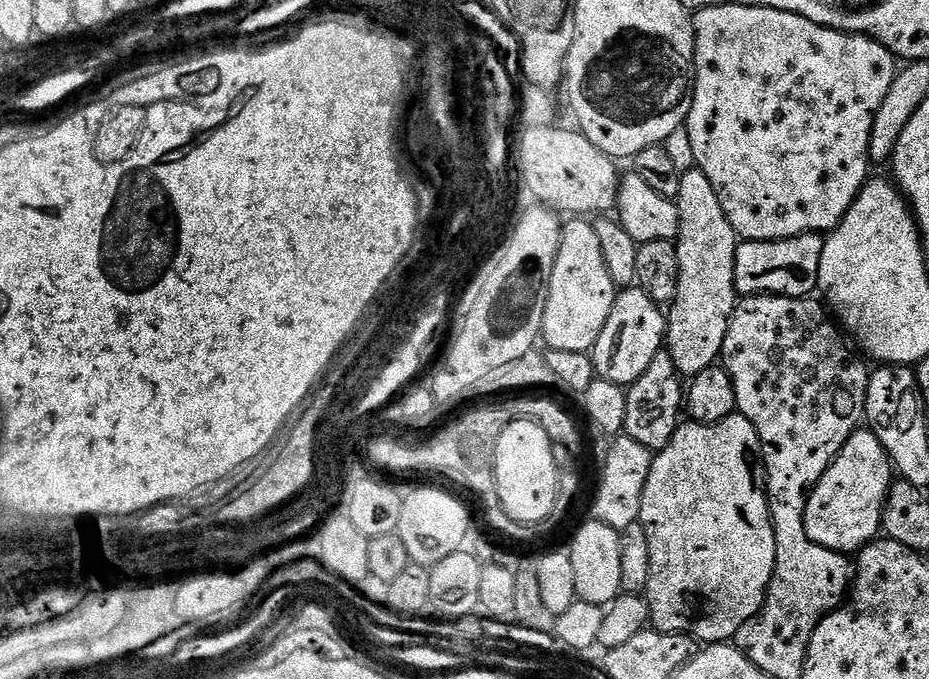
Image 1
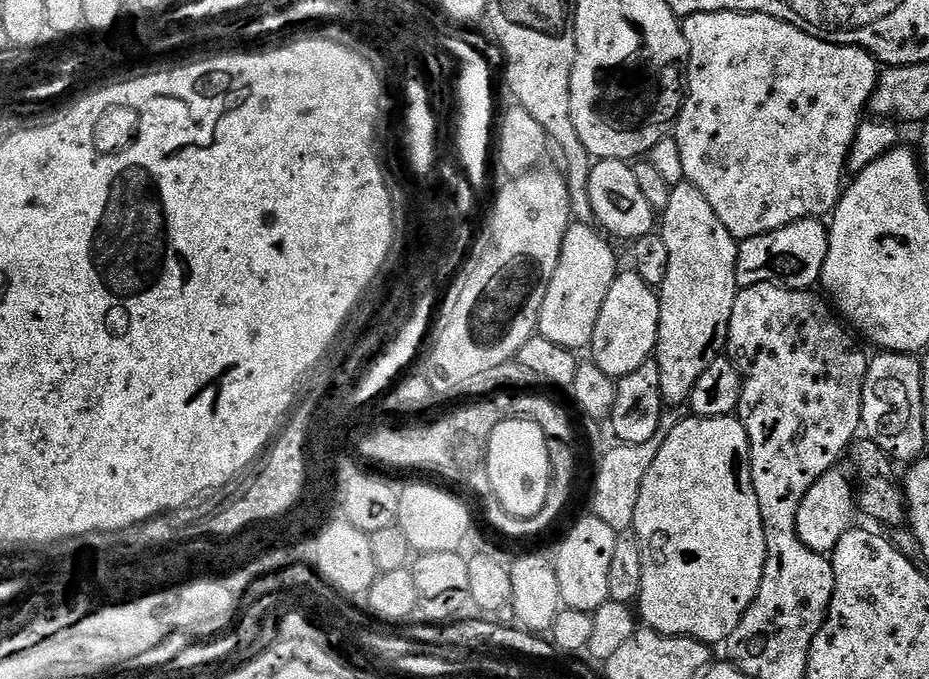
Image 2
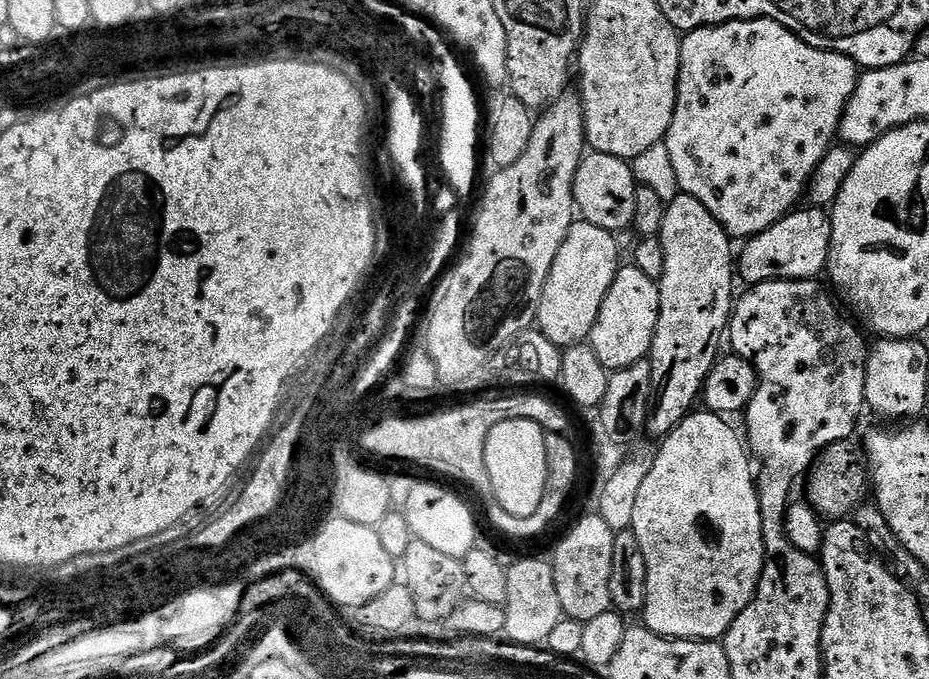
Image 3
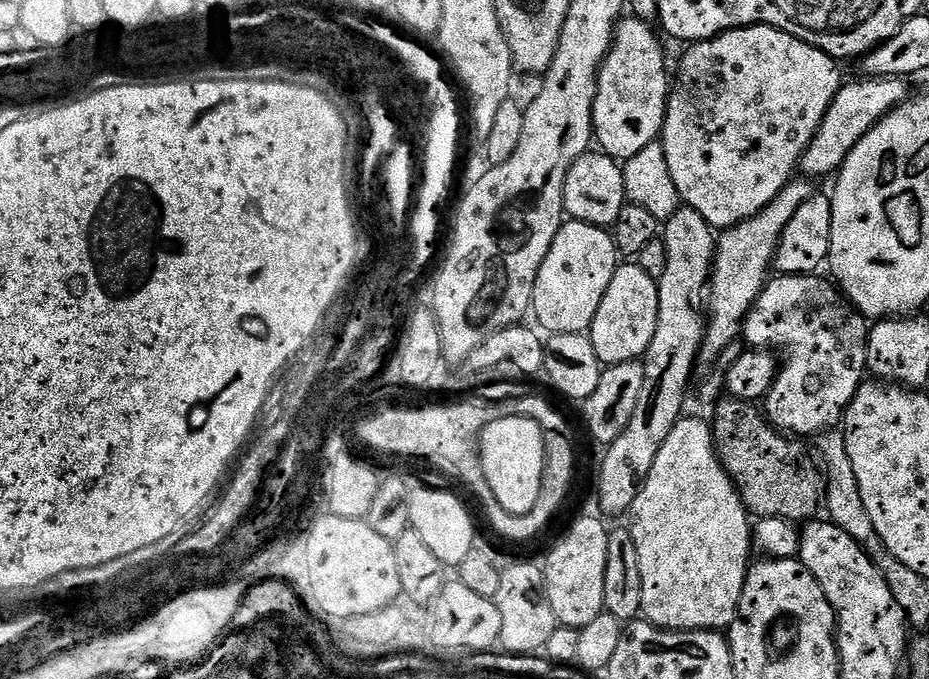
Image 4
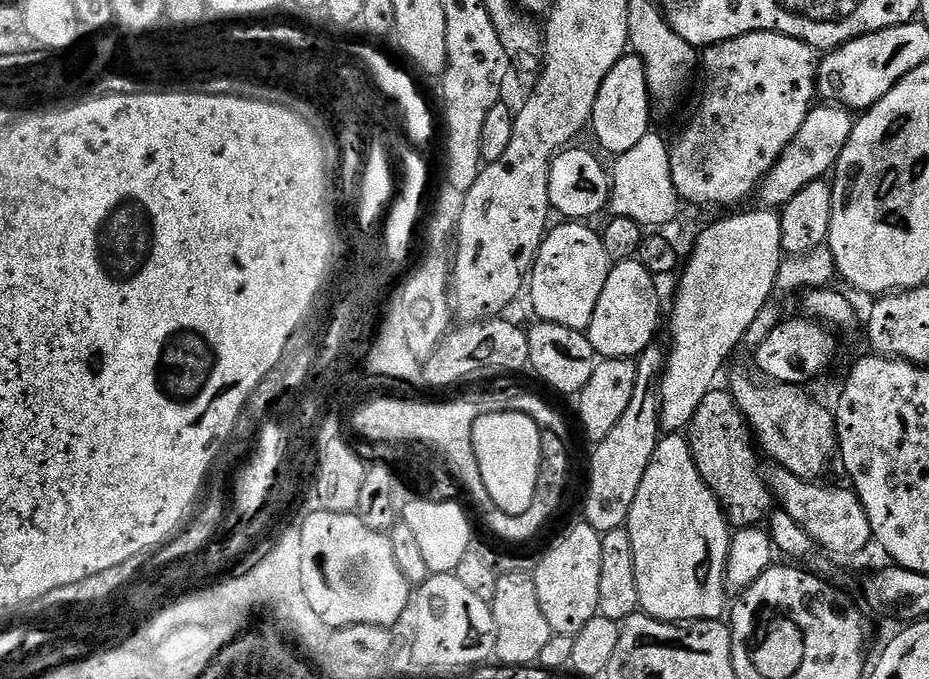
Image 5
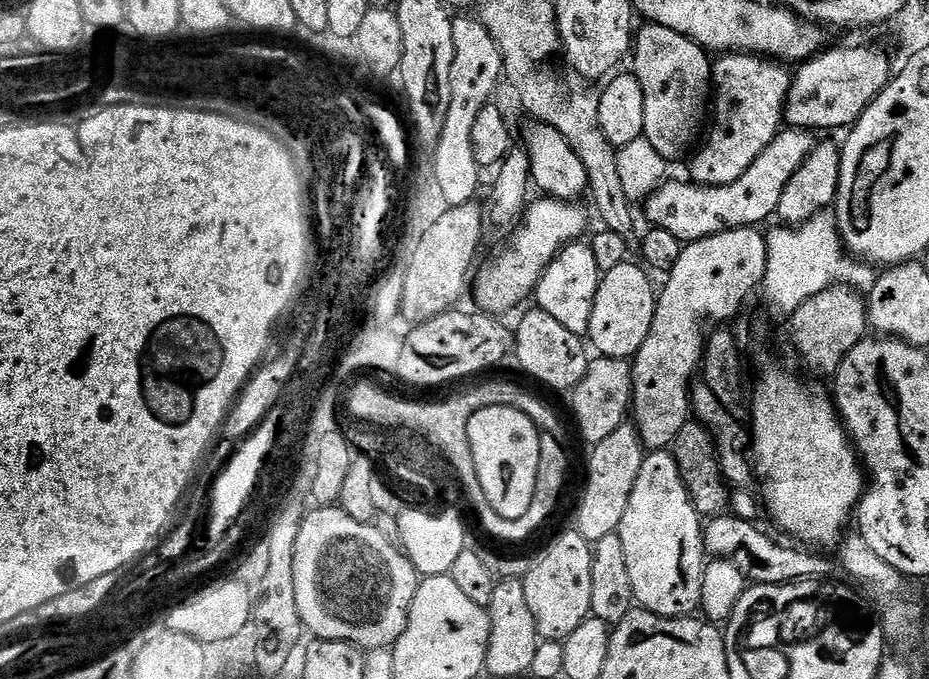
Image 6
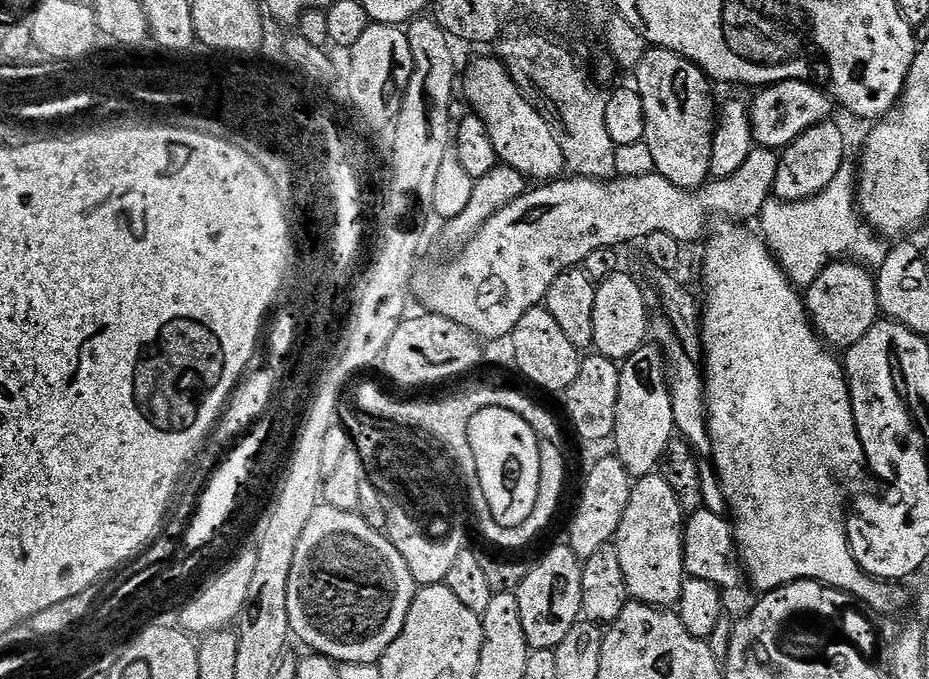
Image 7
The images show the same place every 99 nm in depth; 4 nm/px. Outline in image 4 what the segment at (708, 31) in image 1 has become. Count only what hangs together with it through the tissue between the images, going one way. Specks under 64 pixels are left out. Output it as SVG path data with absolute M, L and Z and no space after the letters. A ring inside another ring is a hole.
M751 24L748 28L731 28L728 32L721 32L712 40L698 40L680 60L680 77L675 77L674 91L668 97L668 109L664 119L664 131L660 133L659 143L666 150L666 166L670 166L670 178L674 178L674 186L678 186L681 201L687 207L698 210L702 218L714 230L733 228L744 220L754 218L788 185L797 171L802 154L810 146L826 110L830 110L830 102L842 87L840 80L841 65L828 56L821 48L810 46L790 34L765 24Z

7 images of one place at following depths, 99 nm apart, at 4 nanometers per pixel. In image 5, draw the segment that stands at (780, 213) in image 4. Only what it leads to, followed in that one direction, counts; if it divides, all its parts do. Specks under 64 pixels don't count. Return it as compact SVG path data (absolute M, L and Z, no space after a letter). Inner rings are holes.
M756 206L753 212L740 212L737 216L728 216L725 220L716 220L709 228L704 228L700 232L700 237L696 240L696 246L692 250L692 257L687 257L686 263L683 265L680 278L680 289L676 292L676 301L672 304L672 349L669 347L666 352L666 363L664 366L664 378L660 387L660 426L665 433L680 434L687 429L689 422L694 418L694 410L698 410L698 406L702 406L702 398L706 398L706 394L717 387L720 371L724 368L724 363L732 356L732 351L738 349L744 343L744 335L746 330L750 330L754 318L758 318L758 310L762 310L762 306L766 306L773 299L772 292L777 291L776 279L780 273L780 265L785 259L786 253L782 246L782 226L780 225L780 212Z

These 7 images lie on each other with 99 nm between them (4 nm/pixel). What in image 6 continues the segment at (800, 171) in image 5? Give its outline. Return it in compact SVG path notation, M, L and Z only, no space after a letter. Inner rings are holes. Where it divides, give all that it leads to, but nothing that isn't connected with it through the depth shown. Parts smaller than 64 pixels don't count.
M785 127L774 138L774 142L770 142L770 146L766 146L766 150L762 150L762 154L754 158L754 166L750 166L750 170L746 170L746 174L742 174L738 182L730 182L726 186L706 186L687 179L669 179L655 194L643 201L642 208L649 220L647 223L662 230L670 230L670 234L674 234L674 238L682 242L710 238L714 234L722 234L728 228L755 228L763 225L763 220L768 220L776 211L781 211L782 190L786 190L786 182L794 178L794 173L811 154L814 147L812 136L813 133L807 128Z

